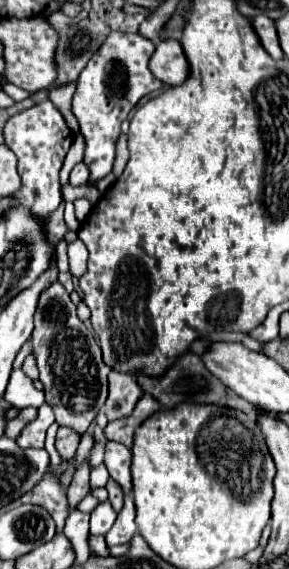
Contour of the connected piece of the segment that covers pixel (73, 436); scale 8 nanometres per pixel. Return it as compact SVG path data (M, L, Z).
M61 426L59 432L57 432L57 450L59 450L59 456L63 460L69 460L77 452L79 440L81 440L81 436L73 428L63 428Z

